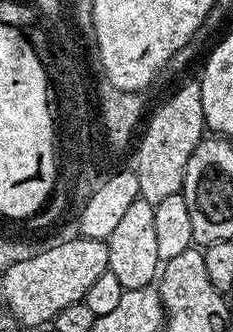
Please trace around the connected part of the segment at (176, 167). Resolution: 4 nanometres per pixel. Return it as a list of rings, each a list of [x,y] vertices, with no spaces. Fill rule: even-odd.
[[[201,83],[180,85],[153,112],[154,109],[141,129],[132,171],[136,174],[136,182],[140,182],[139,197],[155,205],[171,194],[182,191],[184,174],[188,170],[188,158],[192,158],[192,150],[196,150],[196,146],[204,139],[207,127]]]

